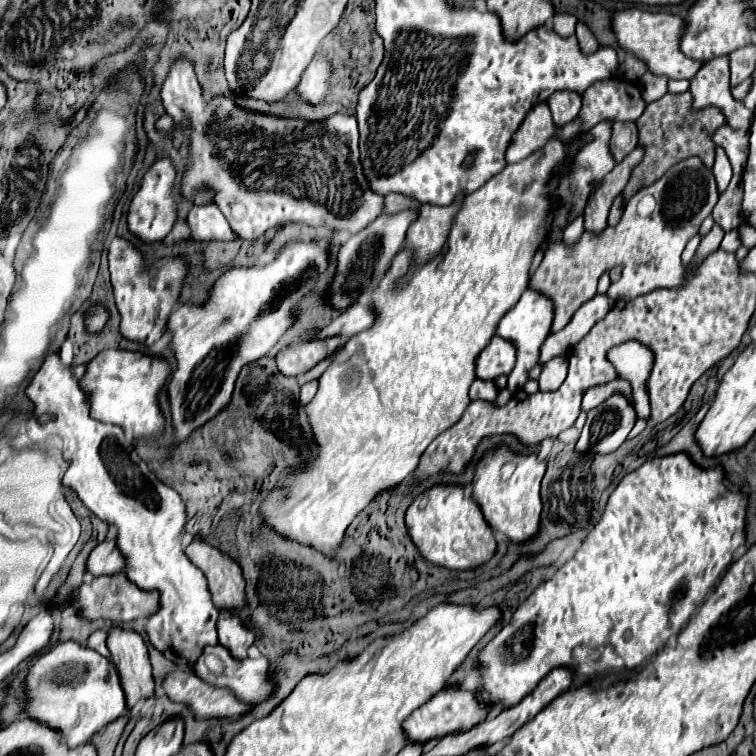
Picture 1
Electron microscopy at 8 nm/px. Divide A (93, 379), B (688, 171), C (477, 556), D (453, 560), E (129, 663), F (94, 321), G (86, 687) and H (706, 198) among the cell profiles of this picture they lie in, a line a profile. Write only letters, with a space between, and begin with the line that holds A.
A
B H
C D
E
F
G

